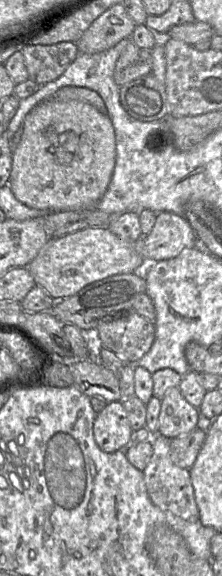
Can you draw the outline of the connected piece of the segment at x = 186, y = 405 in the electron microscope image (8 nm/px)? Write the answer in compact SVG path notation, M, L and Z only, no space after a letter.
M179 387L169 388L161 399L158 434L173 439L197 428L200 411L182 395Z

